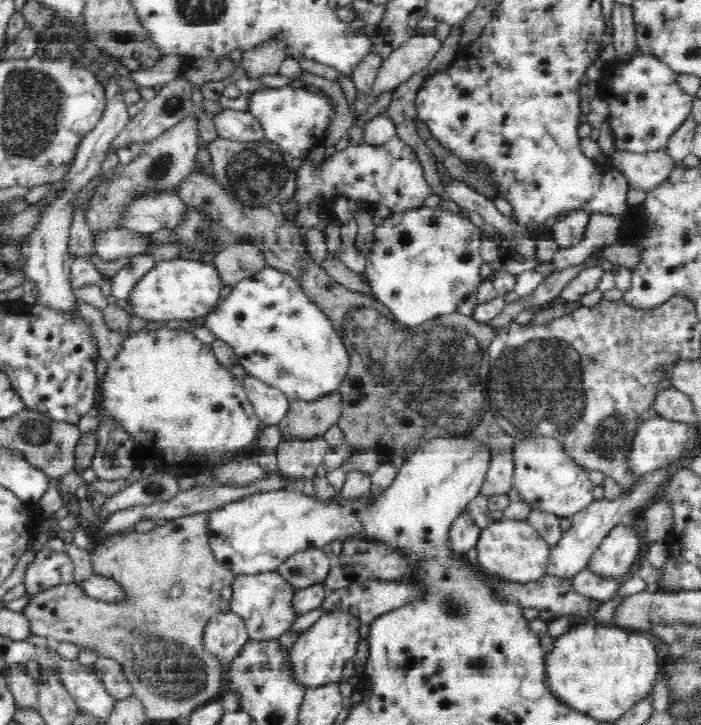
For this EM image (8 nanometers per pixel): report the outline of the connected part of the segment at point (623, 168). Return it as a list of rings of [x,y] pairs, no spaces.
[[[663,150],[648,154],[622,154],[615,151],[609,166],[624,174],[631,187],[650,192],[668,182],[672,173],[682,164],[681,160],[674,159]]]

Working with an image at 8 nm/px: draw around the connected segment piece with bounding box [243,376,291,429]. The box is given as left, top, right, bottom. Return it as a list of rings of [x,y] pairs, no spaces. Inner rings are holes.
[[[247,376],[243,381],[248,400],[260,419],[262,429],[276,427],[290,410],[291,401],[282,392]]]

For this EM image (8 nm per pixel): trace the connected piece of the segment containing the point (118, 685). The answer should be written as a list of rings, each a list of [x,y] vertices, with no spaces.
[[[97,658],[92,672],[97,682],[101,683],[101,688],[114,702],[133,697],[132,687],[125,682],[123,671],[116,663],[106,658]]]

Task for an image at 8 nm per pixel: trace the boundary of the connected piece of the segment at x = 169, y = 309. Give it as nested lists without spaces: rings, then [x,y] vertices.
[[[185,256],[158,261],[152,270],[131,288],[130,295],[126,299],[132,306],[129,316],[138,318],[141,326],[147,322],[200,319],[216,308],[222,289],[216,269],[204,258],[194,259],[192,256]]]

